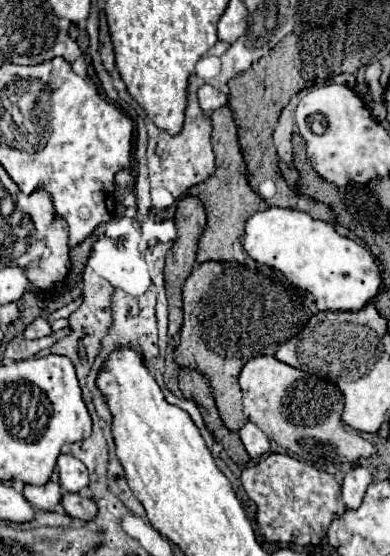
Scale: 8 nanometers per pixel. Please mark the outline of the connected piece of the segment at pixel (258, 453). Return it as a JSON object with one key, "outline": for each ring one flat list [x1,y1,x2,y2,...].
{"outline":[[248,421,238,433,240,433,240,439,242,439,242,443,244,443,248,455,250,455,254,461,268,453,270,439,268,439,268,437,254,425,254,423]]}

